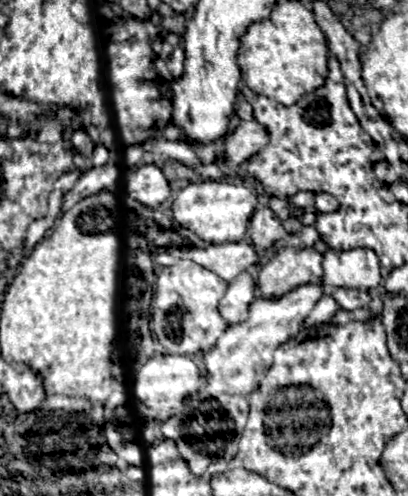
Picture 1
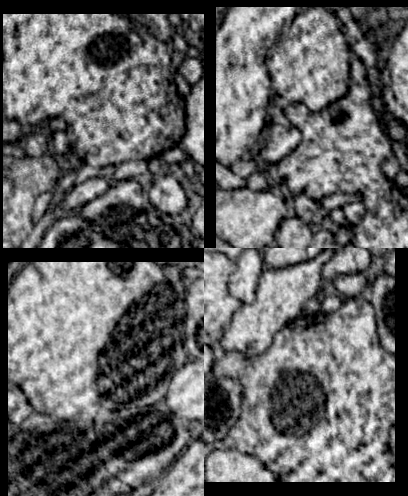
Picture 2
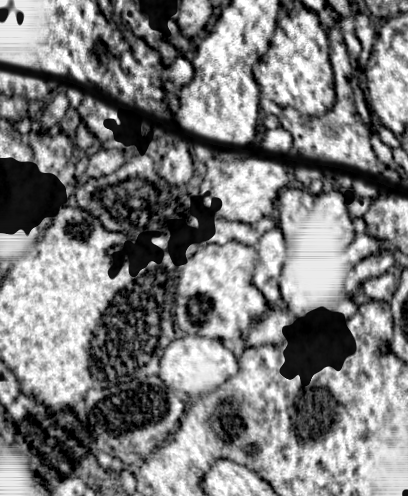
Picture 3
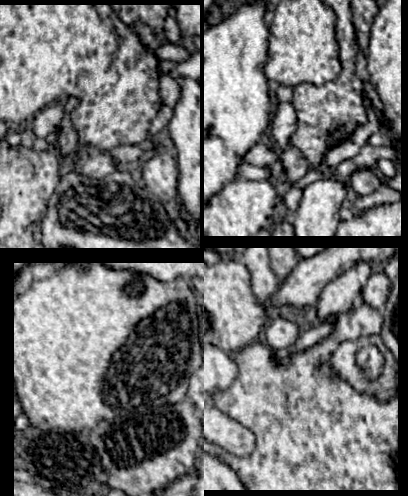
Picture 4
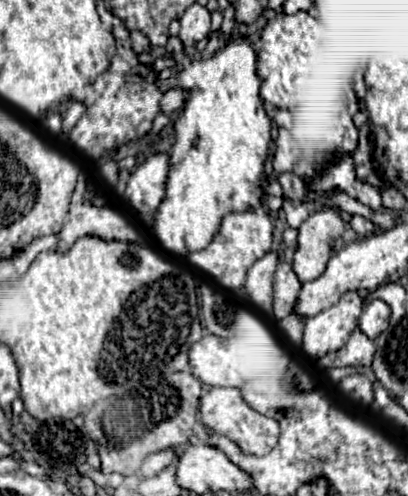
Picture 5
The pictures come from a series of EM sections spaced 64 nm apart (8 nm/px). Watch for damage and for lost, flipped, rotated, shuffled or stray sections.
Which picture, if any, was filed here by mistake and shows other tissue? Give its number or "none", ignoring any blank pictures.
none

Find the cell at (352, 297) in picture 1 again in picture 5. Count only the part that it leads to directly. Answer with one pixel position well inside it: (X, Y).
(375, 318)

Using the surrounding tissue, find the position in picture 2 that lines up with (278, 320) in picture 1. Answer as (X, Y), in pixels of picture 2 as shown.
(279, 303)

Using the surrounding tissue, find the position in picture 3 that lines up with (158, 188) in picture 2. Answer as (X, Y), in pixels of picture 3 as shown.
(167, 160)

